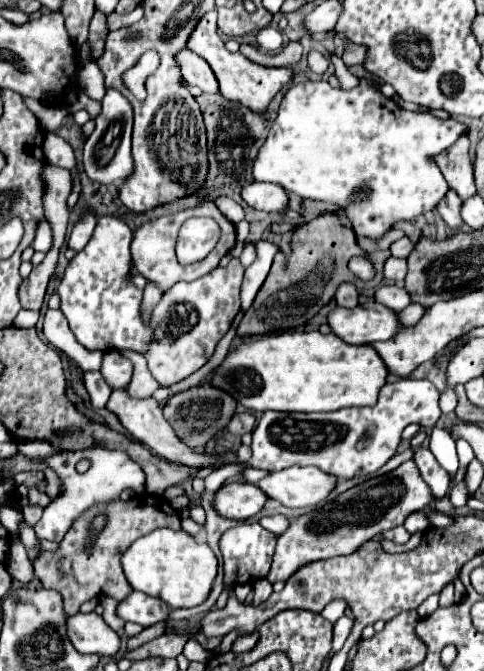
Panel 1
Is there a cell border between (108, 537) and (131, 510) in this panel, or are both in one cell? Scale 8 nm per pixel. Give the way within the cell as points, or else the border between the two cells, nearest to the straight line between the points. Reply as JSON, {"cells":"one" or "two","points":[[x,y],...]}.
{"cells":"one","points":[[125,527]]}

